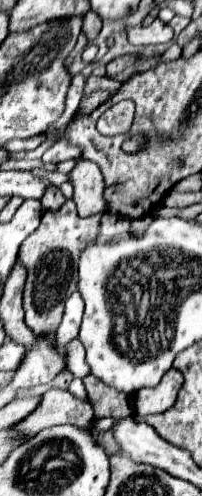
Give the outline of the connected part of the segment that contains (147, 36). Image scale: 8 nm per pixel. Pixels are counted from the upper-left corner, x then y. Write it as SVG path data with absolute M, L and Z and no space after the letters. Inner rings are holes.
M156 18L150 26L130 28L130 30L128 30L128 40L130 40L132 44L136 44L136 46L168 42L168 40L172 40L172 28Z

